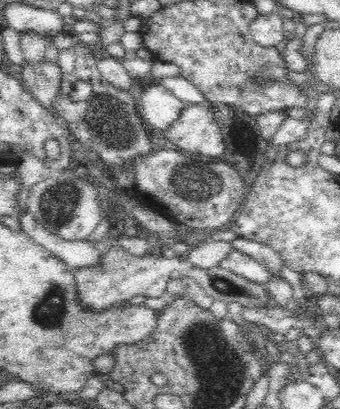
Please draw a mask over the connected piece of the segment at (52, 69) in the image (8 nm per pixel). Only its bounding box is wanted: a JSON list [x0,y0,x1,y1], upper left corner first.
[19,59,62,111]

